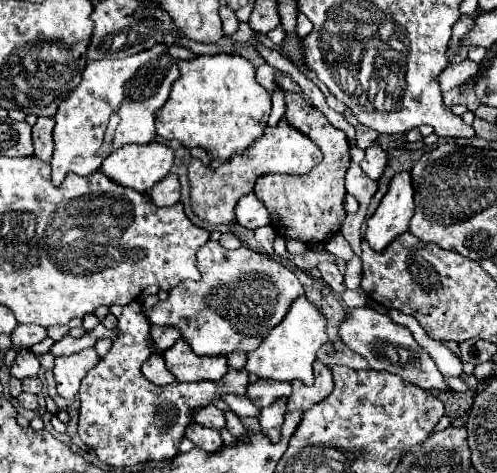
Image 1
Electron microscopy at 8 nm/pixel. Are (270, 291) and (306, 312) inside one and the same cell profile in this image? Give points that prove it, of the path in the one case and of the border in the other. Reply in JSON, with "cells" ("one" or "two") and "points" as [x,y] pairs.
{"cells":"two","points":[[248,354],[257,349],[258,345],[270,334],[270,331],[286,318],[294,301],[305,296]]}

